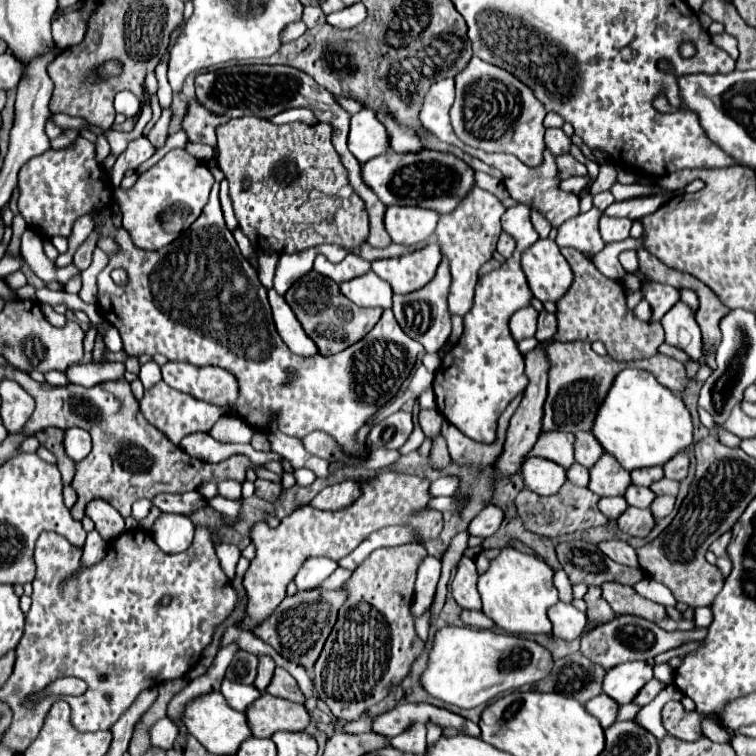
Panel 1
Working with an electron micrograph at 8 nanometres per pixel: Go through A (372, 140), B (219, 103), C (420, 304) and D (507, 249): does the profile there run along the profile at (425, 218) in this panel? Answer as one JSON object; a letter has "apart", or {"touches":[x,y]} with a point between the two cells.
{"A":"apart","B":{"touches":[385,227]},"C":"apart","D":"apart"}

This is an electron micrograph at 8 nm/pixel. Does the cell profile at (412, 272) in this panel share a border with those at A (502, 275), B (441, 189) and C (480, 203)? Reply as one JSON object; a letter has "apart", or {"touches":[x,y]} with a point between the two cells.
{"A":"apart","B":"apart","C":{"touches":[439,246]}}

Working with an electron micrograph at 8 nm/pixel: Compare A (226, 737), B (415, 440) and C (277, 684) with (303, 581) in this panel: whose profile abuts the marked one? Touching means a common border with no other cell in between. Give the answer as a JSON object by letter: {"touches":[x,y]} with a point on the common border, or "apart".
{"A":"apart","B":"apart","C":"apart"}

